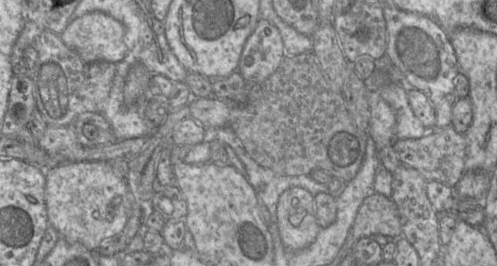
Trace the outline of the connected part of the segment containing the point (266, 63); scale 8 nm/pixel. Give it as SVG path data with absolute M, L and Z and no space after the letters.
M260 18L244 45L238 71L248 85L262 83L277 70L284 57L278 28Z

